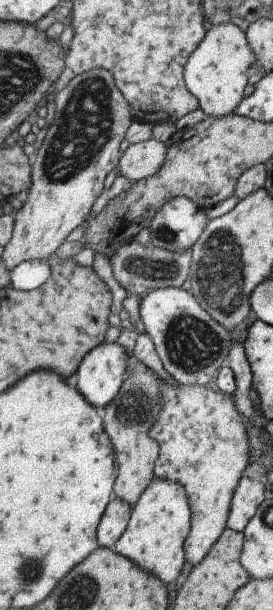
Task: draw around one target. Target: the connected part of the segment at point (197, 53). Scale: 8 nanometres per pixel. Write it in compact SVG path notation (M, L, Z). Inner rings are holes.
M232 24L212 25L189 55L182 70L182 79L205 116L225 118L233 114L235 107L243 100L245 86L252 81L247 79L247 69L254 61L243 32Z

